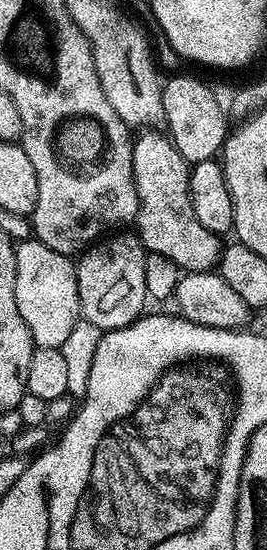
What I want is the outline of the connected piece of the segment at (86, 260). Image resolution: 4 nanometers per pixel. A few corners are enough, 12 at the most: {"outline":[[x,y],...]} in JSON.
{"outline":[[130,231],[76,263],[81,316],[103,331],[139,318],[147,254]]}

